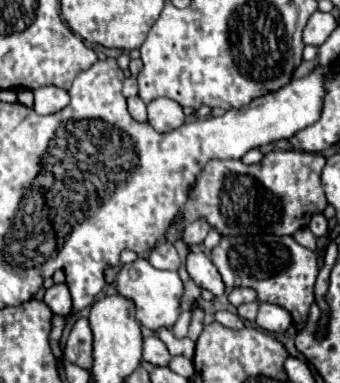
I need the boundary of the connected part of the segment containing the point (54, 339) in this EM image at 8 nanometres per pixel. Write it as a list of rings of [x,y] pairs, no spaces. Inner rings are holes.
[[[53,315],[52,317],[52,334],[50,334],[50,342],[52,342],[52,350],[54,350],[54,356],[60,360],[60,356],[62,356],[62,350],[60,350],[60,344],[58,344],[58,340],[60,340],[60,336],[62,336],[62,328],[64,328],[64,317],[57,317]]]

